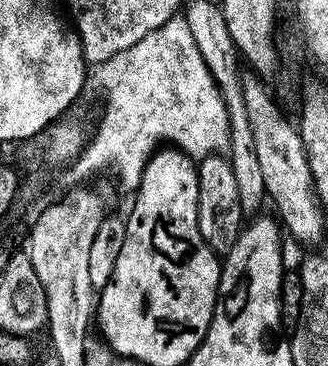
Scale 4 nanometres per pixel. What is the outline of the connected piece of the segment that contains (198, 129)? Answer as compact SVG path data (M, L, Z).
M183 17L168 19L147 33L143 41L135 41L135 45L123 49L123 53L115 53L115 57L96 64L91 71L91 87L105 94L105 112L101 115L97 136L94 139L92 136L91 142L84 148L83 160L93 171L113 166L130 189L141 186L141 174L149 156L162 145L172 145L194 161L200 161L207 155L228 152L229 118L225 102Z

